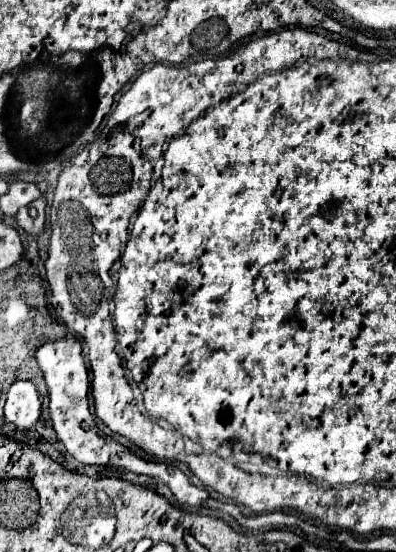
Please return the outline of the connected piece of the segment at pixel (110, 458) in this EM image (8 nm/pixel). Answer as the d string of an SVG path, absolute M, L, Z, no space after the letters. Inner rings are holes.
M66 335L62 339L56 339L56 341L48 341L44 345L40 345L36 349L36 361L38 361L38 367L44 375L44 381L48 385L48 397L50 397L50 405L48 405L48 411L50 411L50 421L52 421L52 427L58 435L58 439L66 445L66 451L82 461L82 463L88 463L88 465L110 465L110 467L122 467L122 469L128 469L132 473L138 473L138 475L150 475L150 477L160 477L168 487L170 491L174 493L174 497L178 499L178 503L186 503L186 505L192 505L192 507L212 507L212 509L222 509L224 513L228 513L232 519L236 519L242 527L250 529L250 531L258 531L258 529L264 529L264 527L272 527L272 529L292 529L292 527L300 527L302 529L302 521L298 521L298 525L294 525L294 517L290 515L284 515L280 511L276 513L268 513L268 515L254 515L254 517L242 517L238 507L236 505L224 505L220 501L214 501L204 489L200 487L194 487L188 477L176 469L174 465L166 465L166 463L152 463L152 461L144 461L140 457L136 457L132 451L128 451L124 445L112 441L110 437L100 437L98 433L98 427L94 423L94 417L88 409L88 367L84 363L84 357L82 357L82 345L80 341L74 337L74 335Z

